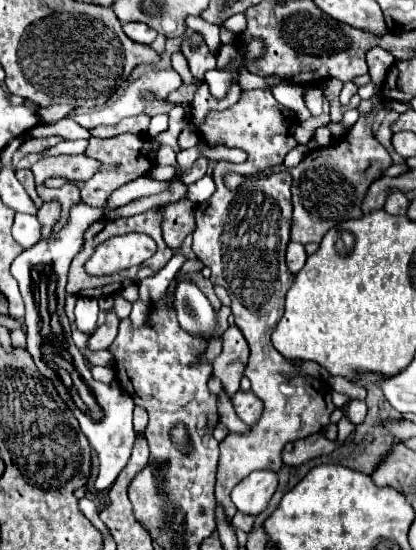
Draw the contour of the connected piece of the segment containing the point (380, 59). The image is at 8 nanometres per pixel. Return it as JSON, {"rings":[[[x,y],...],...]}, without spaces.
{"rings":[[[374,46],[374,48],[366,54],[366,58],[368,58],[370,76],[372,76],[372,80],[374,80],[376,86],[378,86],[378,92],[376,92],[376,98],[378,98],[380,86],[382,86],[382,82],[384,82],[384,76],[386,76],[386,72],[388,72],[388,68],[394,64],[394,56],[392,56],[388,50],[384,50],[384,48],[380,48],[380,46]]]}

